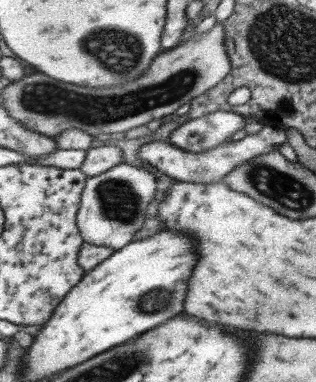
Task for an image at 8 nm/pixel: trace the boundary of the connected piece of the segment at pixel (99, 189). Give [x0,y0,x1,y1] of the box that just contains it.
[79,162,156,250]

